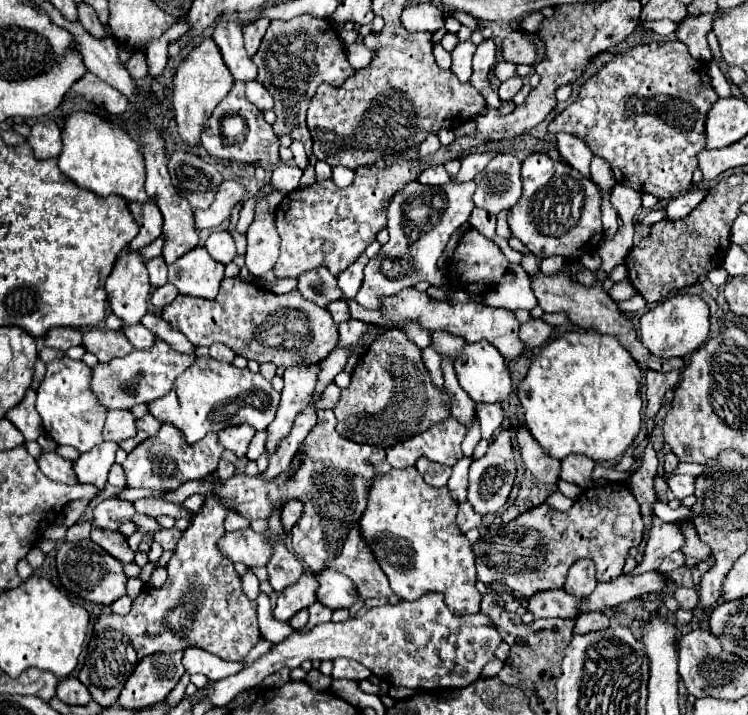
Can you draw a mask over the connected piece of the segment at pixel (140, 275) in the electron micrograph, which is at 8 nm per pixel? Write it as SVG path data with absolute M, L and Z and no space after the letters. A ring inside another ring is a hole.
M130 248L122 254L112 274L106 280L106 292L110 308L118 318L124 320L124 326L140 324L142 316L148 312L148 270L140 252L132 252Z

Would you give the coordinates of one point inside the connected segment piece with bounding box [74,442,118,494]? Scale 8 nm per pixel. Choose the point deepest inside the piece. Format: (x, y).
(92, 467)

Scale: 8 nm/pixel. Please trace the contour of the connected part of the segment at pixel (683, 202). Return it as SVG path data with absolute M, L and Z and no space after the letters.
M692 188L692 190L688 190L688 194L672 198L666 204L666 218L668 220L682 220L682 218L686 218L688 212L692 212L704 196L706 196L706 190Z

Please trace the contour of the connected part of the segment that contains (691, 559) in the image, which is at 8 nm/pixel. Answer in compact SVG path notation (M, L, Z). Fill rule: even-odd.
M684 520L682 524L680 524L680 530L684 532L684 556L686 556L686 566L688 568L694 568L700 560L704 560L706 556L710 556L710 548L708 548L708 544L704 544L700 538L698 538L698 534L696 534L696 530L694 530L694 526L688 522L688 520Z

